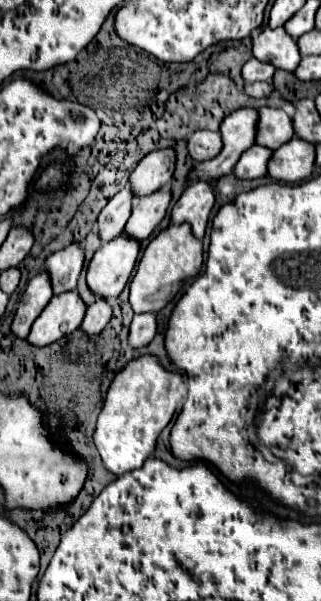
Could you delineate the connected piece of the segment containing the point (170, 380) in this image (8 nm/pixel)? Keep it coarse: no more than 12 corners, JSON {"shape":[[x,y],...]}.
{"shape":[[154,356],[120,370],[94,444],[108,472],[144,466],[184,402]]}

